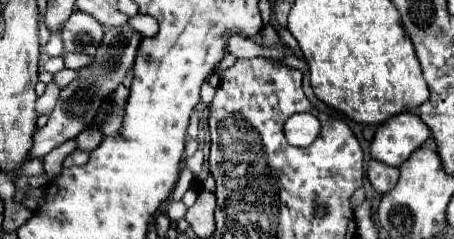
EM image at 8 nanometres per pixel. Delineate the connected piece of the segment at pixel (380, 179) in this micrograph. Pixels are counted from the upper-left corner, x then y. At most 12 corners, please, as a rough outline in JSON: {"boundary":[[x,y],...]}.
{"boundary":[[371,160],[367,178],[385,194],[397,184],[399,168]]}

